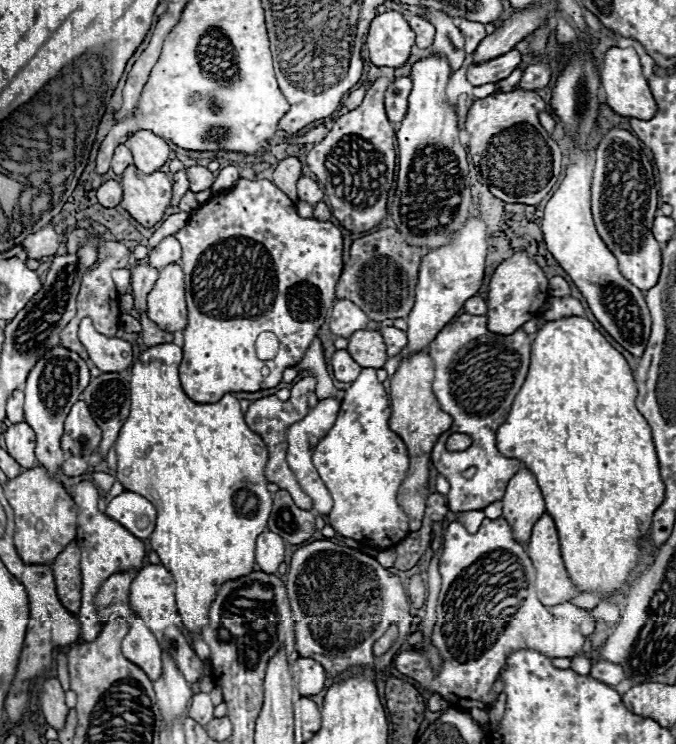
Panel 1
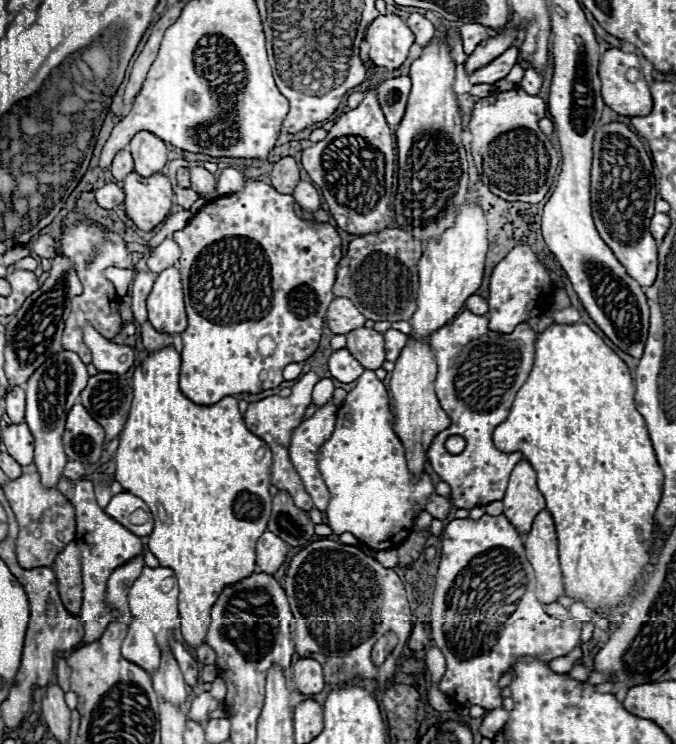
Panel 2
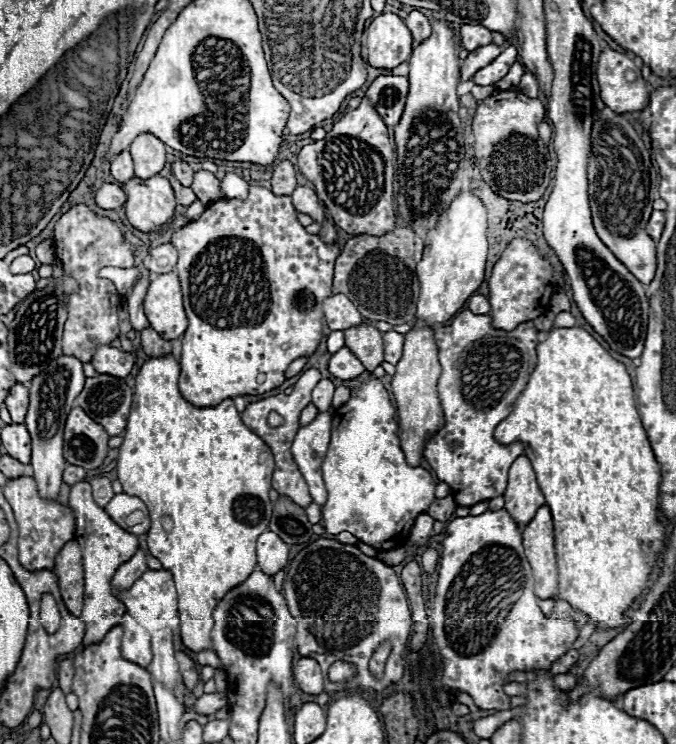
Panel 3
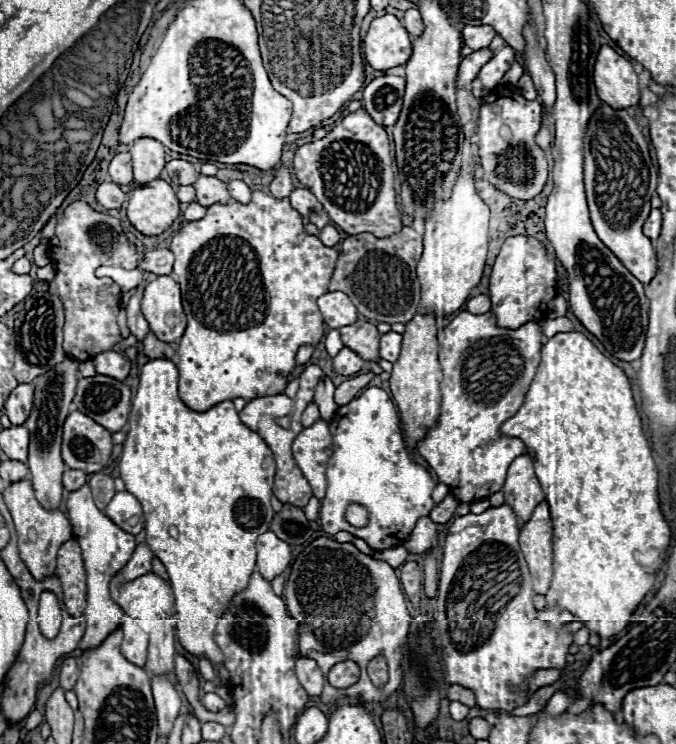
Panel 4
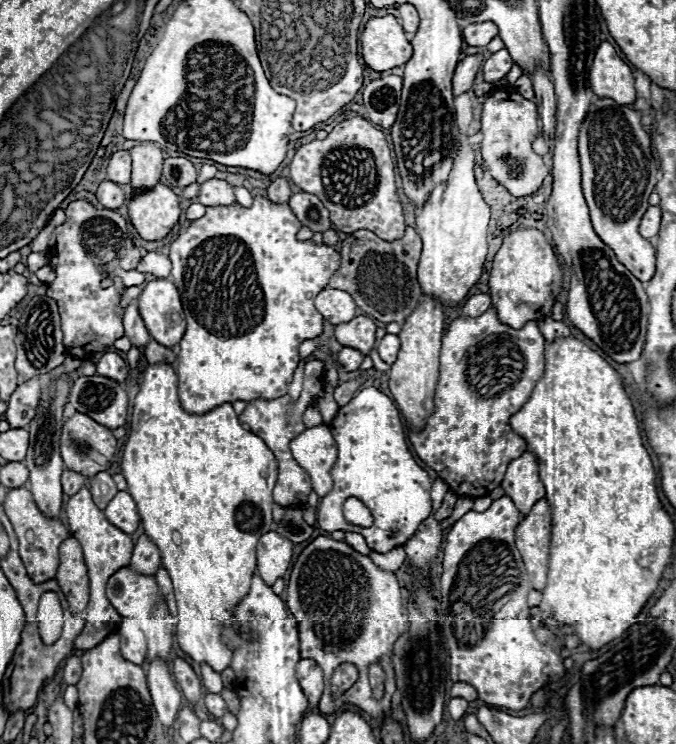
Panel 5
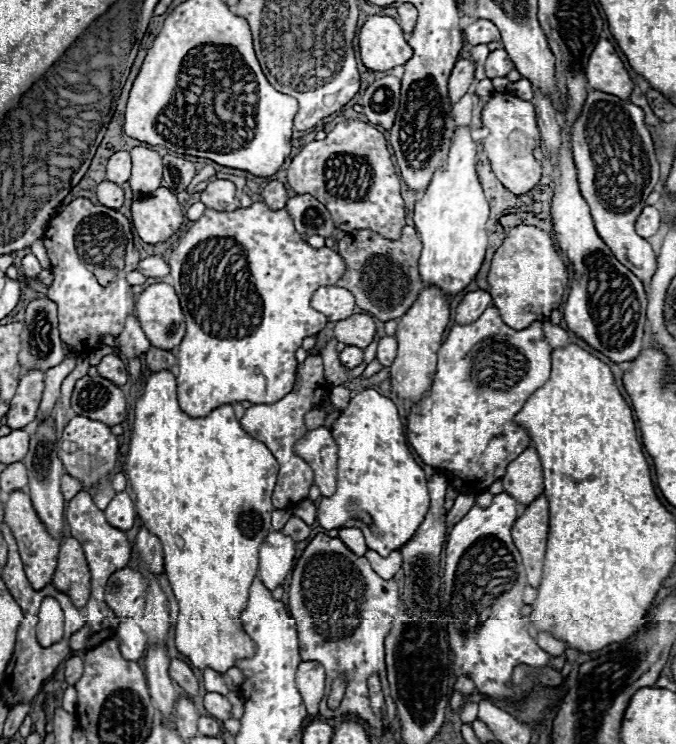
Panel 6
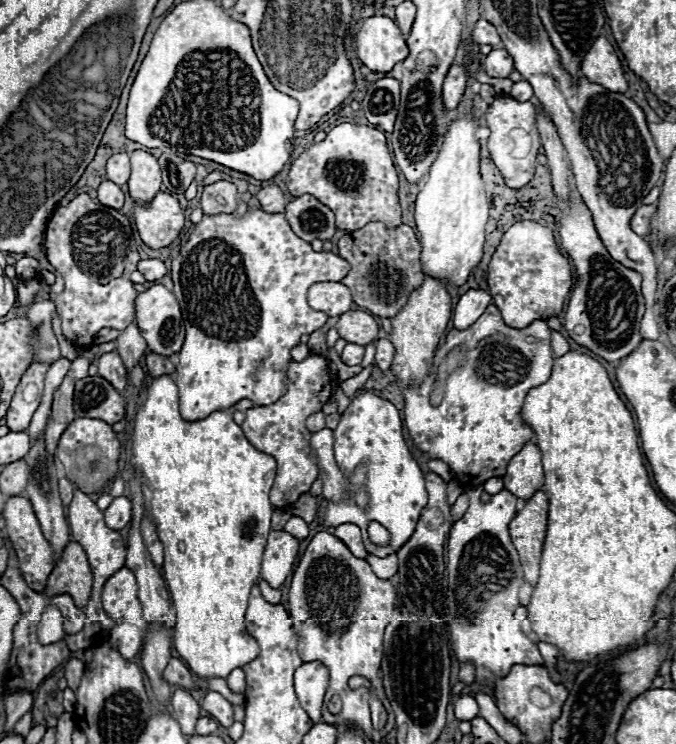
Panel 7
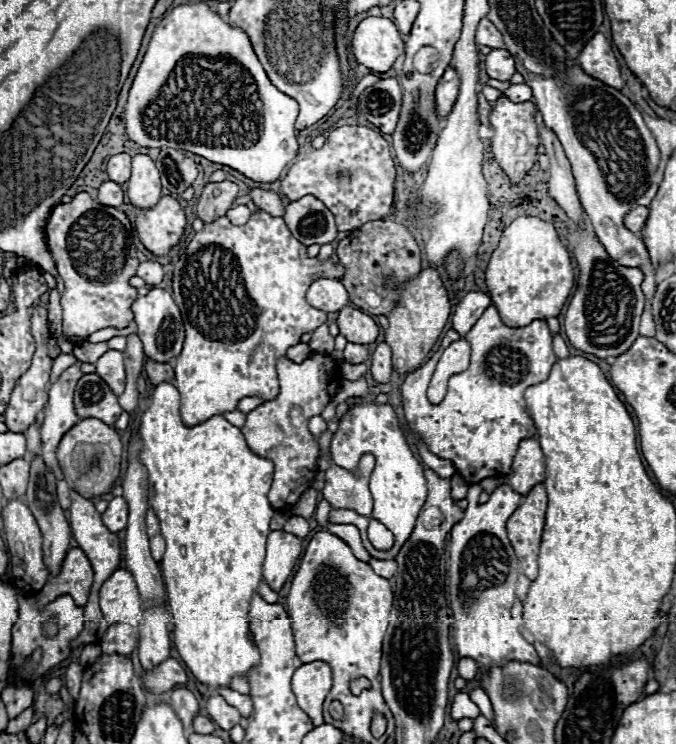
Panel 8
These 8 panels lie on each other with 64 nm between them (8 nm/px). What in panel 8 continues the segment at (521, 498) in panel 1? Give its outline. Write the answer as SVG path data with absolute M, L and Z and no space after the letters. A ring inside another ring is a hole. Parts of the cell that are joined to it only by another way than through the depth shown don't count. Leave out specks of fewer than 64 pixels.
M526 438L520 442L514 456L512 468L506 474L506 484L512 486L518 494L526 496L534 484L544 480L544 454L536 438Z

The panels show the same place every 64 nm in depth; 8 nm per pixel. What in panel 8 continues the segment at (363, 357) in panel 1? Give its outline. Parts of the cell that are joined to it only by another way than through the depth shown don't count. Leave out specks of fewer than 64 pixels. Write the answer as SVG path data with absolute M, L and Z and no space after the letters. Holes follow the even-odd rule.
M346 306L340 310L338 326L340 326L340 334L354 344L370 344L376 340L380 332L378 324L372 320L370 314L360 312L352 306Z

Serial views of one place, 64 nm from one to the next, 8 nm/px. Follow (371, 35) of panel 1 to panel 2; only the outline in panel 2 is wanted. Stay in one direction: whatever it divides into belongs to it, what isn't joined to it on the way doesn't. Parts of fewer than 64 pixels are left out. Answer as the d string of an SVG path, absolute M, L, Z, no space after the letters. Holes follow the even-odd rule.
M398 14L378 16L366 30L370 60L386 70L396 70L408 58L414 34Z

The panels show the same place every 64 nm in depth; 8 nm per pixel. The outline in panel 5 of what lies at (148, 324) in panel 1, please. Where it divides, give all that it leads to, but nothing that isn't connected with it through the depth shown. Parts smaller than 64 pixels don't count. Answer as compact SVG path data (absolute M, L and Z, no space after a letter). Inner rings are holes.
M154 340L148 342L148 346L146 346L146 350L144 350L144 356L146 356L148 364L160 364L160 362L172 364L172 362L176 362L174 352L172 352L170 348L166 348L166 346L160 346L160 344L154 342Z

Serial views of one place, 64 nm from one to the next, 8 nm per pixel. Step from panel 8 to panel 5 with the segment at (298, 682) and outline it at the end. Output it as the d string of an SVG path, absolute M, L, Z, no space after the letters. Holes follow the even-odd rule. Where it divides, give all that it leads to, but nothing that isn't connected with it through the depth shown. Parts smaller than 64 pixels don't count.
M300 660L296 666L296 672L298 672L302 692L308 698L308 706L310 706L310 710L314 710L318 706L322 690L324 690L322 668L318 668L314 660Z

